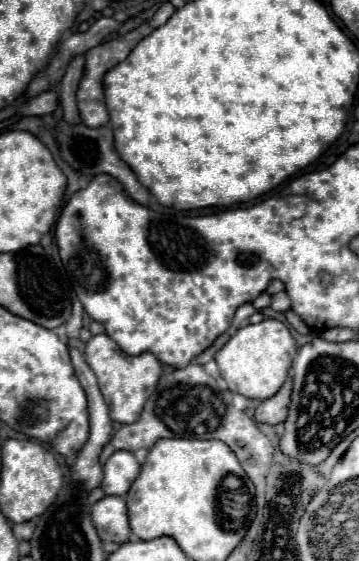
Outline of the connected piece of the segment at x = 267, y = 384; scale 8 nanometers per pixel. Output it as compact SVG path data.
M267 318L259 324L249 324L245 328L239 328L231 336L231 340L215 354L215 362L219 366L221 378L227 382L231 392L237 392L245 398L265 400L271 398L283 386L295 354L297 354L297 344L289 328L275 318Z

